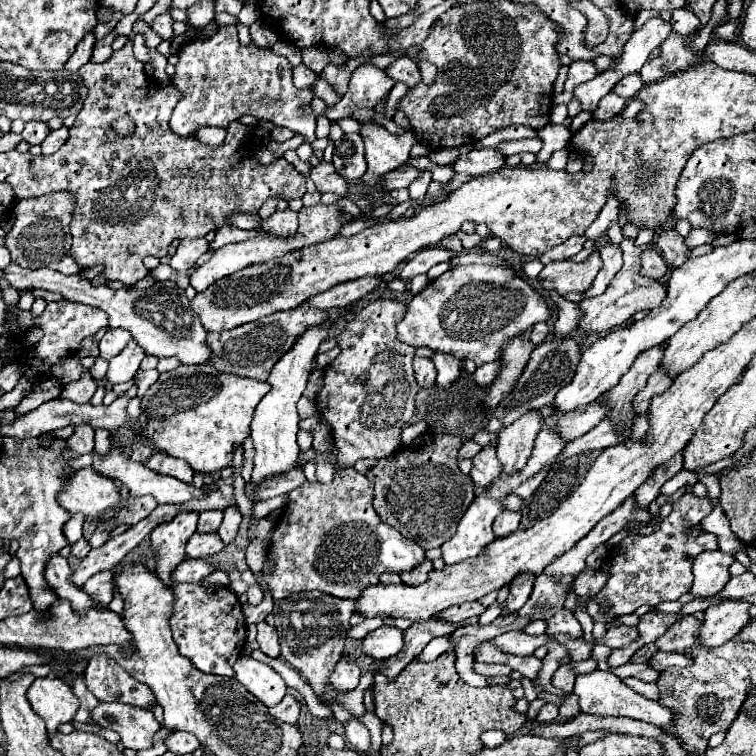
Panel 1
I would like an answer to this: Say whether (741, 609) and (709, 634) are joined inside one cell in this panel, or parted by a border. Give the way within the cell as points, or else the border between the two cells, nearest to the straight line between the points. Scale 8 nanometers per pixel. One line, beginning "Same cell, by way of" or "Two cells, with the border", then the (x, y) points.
Same cell, by way of (713, 629)

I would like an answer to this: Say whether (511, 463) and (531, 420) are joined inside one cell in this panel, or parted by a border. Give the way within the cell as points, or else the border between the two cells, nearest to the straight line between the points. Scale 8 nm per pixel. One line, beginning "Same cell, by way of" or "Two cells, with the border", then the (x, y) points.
Same cell, by way of (512, 458)

